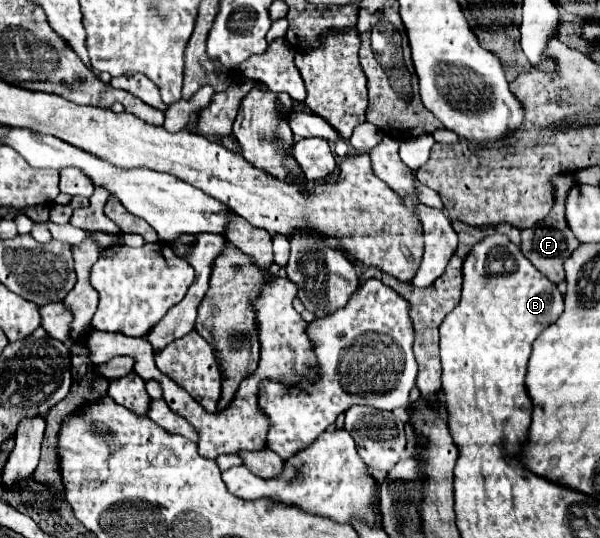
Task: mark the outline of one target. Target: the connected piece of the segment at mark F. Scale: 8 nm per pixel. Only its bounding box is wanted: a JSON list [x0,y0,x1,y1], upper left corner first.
[521,175,579,283]

